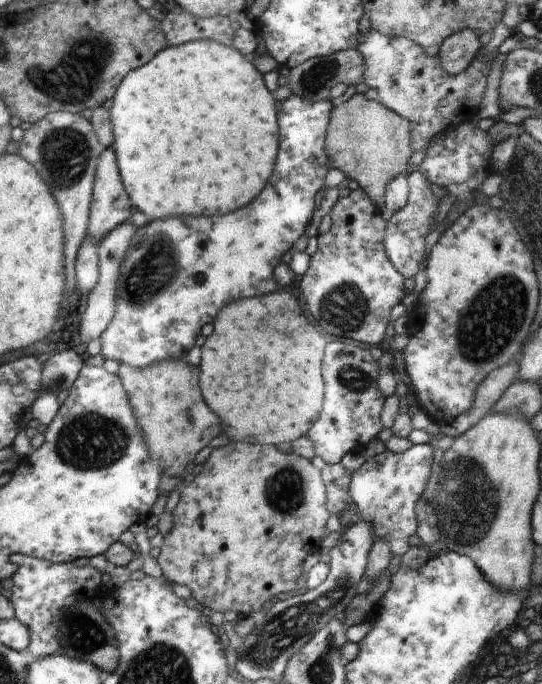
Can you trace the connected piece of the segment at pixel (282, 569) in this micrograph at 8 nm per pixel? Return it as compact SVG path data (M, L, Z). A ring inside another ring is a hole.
M228 442L226 446L213 449L210 457L201 465L201 472L194 478L190 486L183 488L180 502L174 508L172 515L172 530L164 536L164 544L158 554L158 566L162 570L164 579L173 584L184 585L190 589L191 598L194 598L203 611L207 613L238 612L240 616L249 616L252 612L262 610L269 600L275 601L277 596L284 593L292 593L296 589L297 581L302 574L302 566L319 556L319 544L328 533L325 525L331 516L326 509L327 493L321 480L321 472L312 464L296 454L285 454L274 446L254 446L244 442Z

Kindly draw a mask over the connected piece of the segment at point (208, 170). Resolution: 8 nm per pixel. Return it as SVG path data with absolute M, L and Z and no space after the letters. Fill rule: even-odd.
M206 40L169 46L158 52L147 64L128 72L122 83L117 87L112 99L112 108L109 110L109 120L114 136L112 150L116 152L116 161L118 168L120 168L119 174L124 191L130 198L130 203L135 211L148 216L148 220L154 221L158 218L168 218L168 216L180 216L180 214L190 214L190 216L226 214L226 212L232 212L236 208L246 206L264 188L266 178L272 172L274 158L277 156L279 127L276 109L278 108L278 102L266 88L263 76L253 66L251 58L242 55L233 47Z

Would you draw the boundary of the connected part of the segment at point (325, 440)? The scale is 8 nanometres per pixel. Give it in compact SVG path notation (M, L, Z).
M329 338L322 362L325 396L319 418L310 428L307 438L313 443L315 455L326 465L340 463L347 453L357 453L369 442L378 438L383 430L380 423L386 396L377 386L379 364L374 361L368 348L356 346L352 340Z

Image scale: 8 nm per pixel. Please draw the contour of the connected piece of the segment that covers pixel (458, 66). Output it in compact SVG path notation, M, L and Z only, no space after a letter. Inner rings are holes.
M465 29L444 40L439 49L441 68L451 76L465 72L479 56L484 40Z

